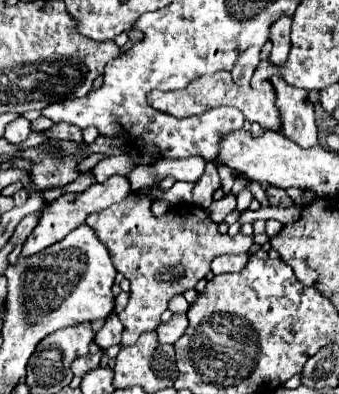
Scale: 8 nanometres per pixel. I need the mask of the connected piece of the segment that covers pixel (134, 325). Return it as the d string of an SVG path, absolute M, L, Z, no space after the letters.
M129 194L123 202L113 204L97 214L89 214L87 224L97 232L107 246L115 268L131 282L129 304L117 316L123 322L121 346L131 346L143 332L151 332L161 324L161 314L173 296L183 294L211 272L213 258L229 252L247 254L253 238L245 234L229 236L217 230L209 214L195 204L177 204L161 218L151 214L149 198L135 198Z

